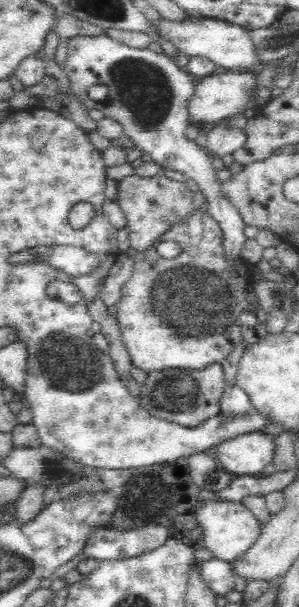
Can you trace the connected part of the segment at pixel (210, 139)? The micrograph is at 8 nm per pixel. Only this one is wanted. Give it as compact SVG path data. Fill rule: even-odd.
M215 125L206 132L202 139L203 148L219 157L243 148L247 144L247 133L237 128Z

